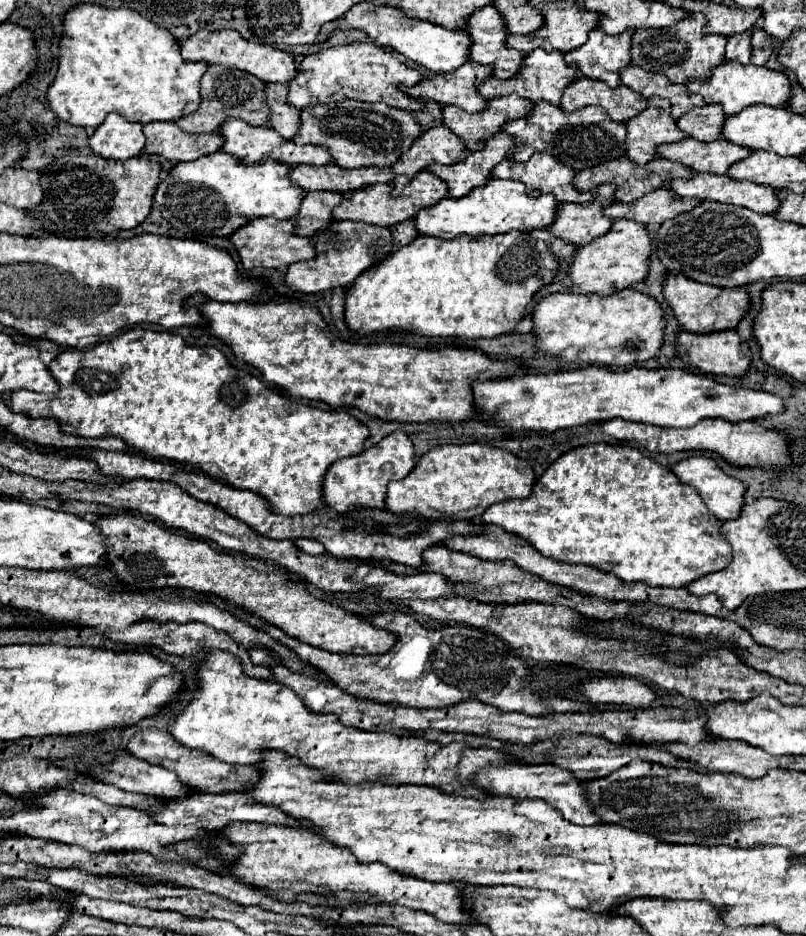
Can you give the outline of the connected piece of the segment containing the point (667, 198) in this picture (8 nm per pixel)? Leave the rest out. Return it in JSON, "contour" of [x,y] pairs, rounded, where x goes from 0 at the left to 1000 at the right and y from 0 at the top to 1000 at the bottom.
{"contour":[[[819,201],[799,207],[794,214],[774,218],[762,216],[749,222],[749,231],[754,233],[779,233],[794,239],[821,239],[826,233],[836,233],[844,226],[854,226],[868,214],[866,212],[846,212],[836,207],[831,201]]]}

